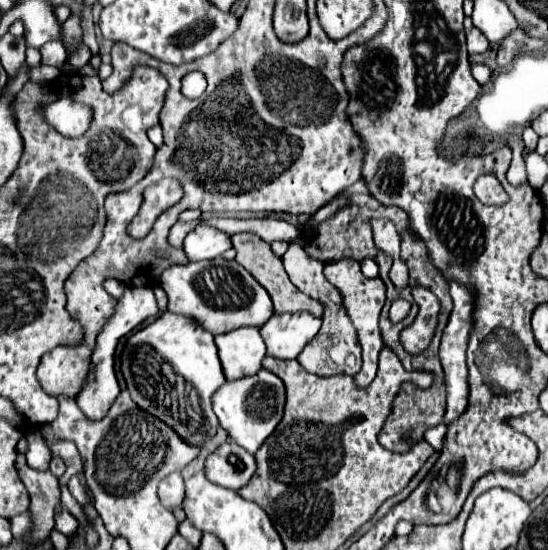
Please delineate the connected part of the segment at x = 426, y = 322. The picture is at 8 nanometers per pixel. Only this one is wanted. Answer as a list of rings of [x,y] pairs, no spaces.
[[[412,287],[412,295],[418,303],[419,313],[414,322],[402,330],[400,341],[407,353],[415,355],[430,345],[436,331],[440,305],[436,295],[424,287]]]

